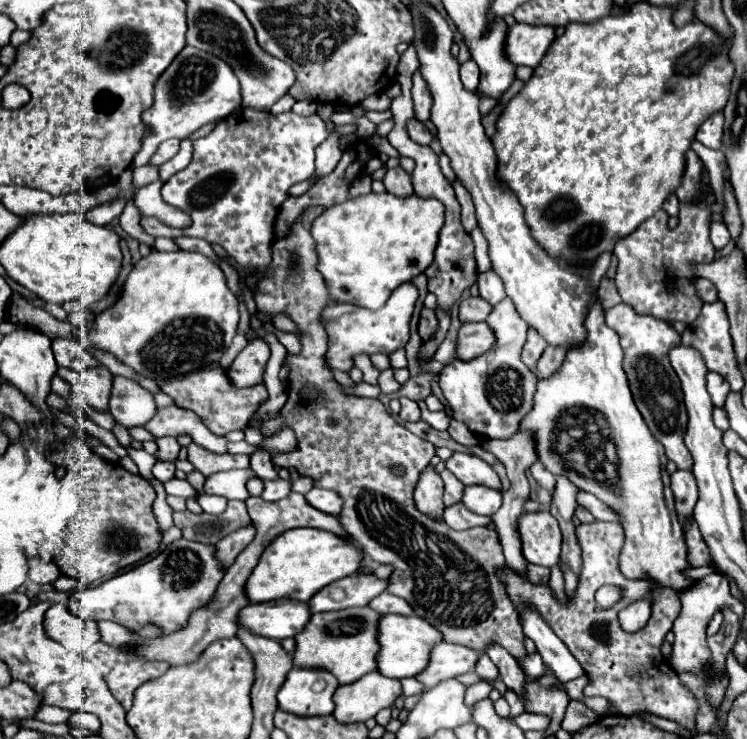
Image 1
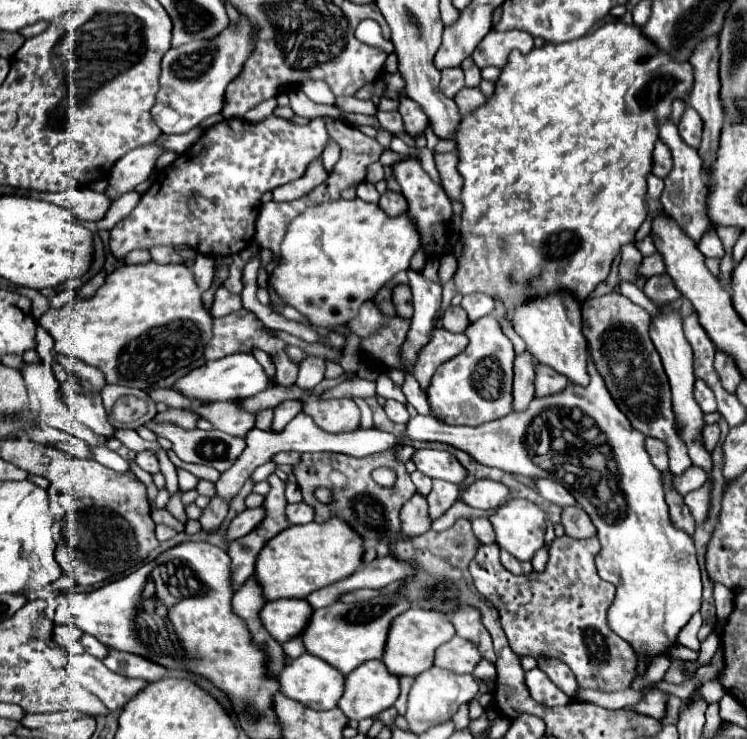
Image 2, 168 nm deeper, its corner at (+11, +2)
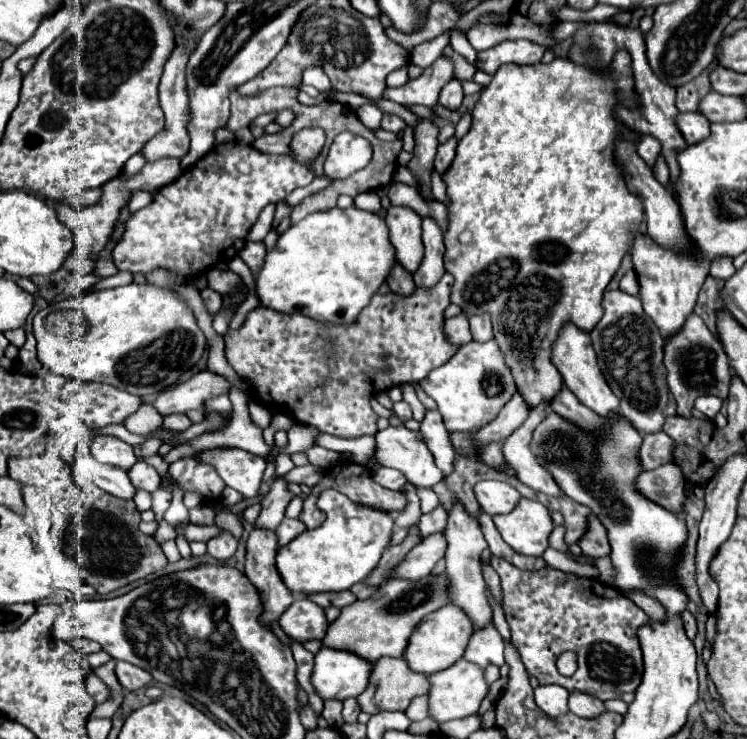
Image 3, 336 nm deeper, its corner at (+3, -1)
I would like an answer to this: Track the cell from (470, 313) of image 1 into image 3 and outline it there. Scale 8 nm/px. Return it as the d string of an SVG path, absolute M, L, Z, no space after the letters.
M459 314L455 318L445 320L445 336L453 344L467 344L471 342L471 332L469 332L469 320L465 314Z

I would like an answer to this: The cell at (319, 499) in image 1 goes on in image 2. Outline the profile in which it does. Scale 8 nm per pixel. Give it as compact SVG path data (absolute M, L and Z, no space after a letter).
M305 503L287 505L285 515L287 515L289 525L299 525L299 523L311 523L313 521L313 509L309 505L305 505Z

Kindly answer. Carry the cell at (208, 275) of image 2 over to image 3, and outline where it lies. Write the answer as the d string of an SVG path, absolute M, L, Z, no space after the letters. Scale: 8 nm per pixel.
M211 288L203 289L201 296L203 296L203 300L205 300L205 304L207 304L211 314L215 314L221 308L221 304L223 304L223 294L219 294L219 292L211 290Z

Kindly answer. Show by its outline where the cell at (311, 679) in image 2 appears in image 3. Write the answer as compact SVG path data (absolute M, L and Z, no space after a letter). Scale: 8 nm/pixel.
M321 648L315 654L311 684L321 700L357 698L365 690L369 672L371 664L355 654Z

